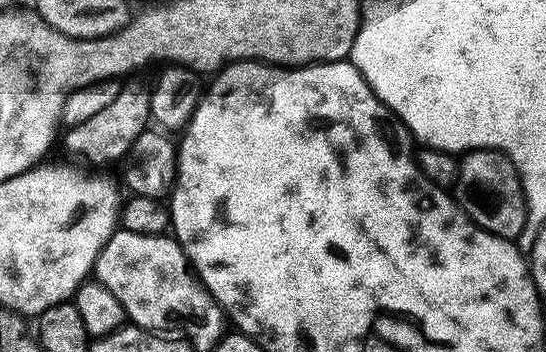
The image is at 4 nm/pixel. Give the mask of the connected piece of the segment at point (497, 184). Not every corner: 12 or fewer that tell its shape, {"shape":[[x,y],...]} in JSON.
{"shape":[[494,149],[459,159],[454,198],[481,229],[518,240],[519,170]]}

